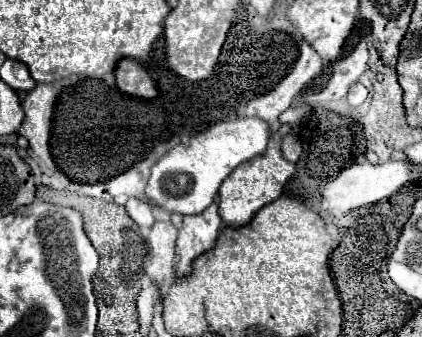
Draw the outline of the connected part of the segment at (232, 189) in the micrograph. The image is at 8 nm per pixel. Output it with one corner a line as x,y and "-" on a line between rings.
279,132
272,135
266,148
266,155
262,155
262,159
250,159
250,163
242,163
240,167
236,167
232,171
230,179
226,179
222,183
222,187
220,187
220,215
226,225
240,227
240,225
248,223
260,207
268,205
270,201
274,201
282,195
286,181
296,173
296,163
290,163
282,157
281,141

